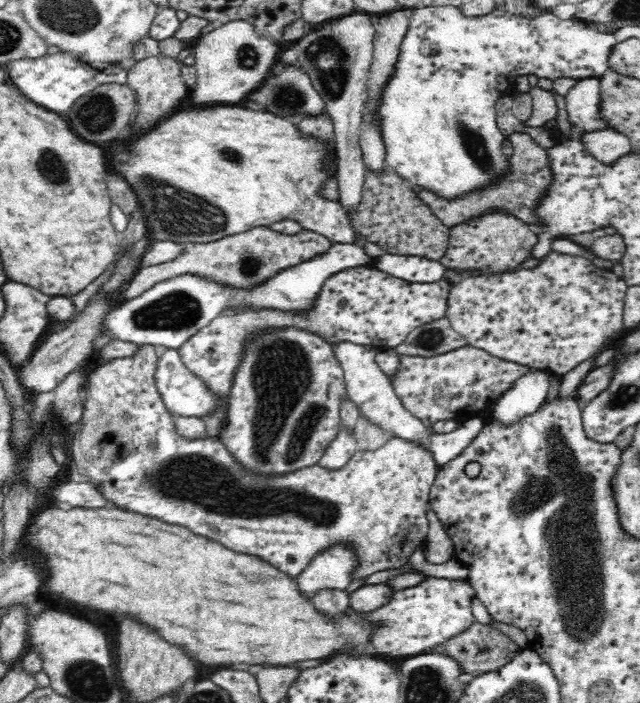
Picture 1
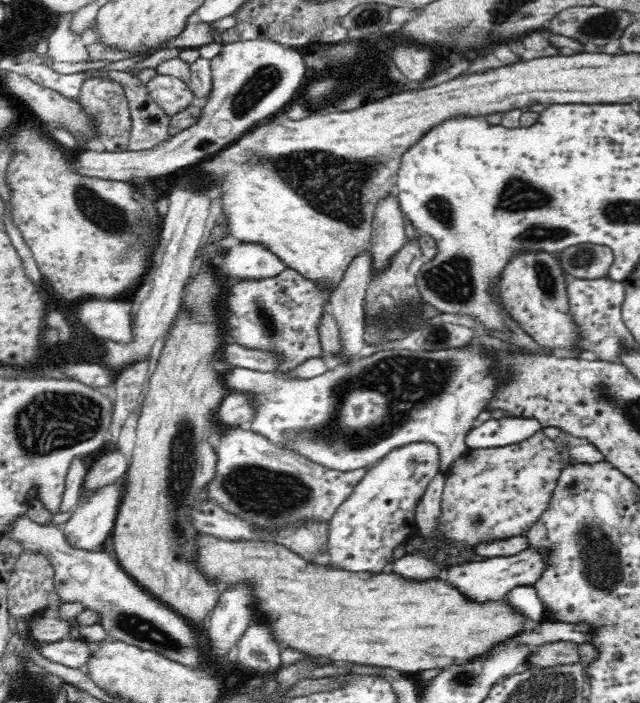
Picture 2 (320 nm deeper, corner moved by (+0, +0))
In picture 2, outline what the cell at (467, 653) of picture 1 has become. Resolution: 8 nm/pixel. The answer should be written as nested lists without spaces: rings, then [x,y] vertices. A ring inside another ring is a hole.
[[[556,640],[541,644],[527,660],[528,668],[560,666],[561,664],[580,663],[581,656],[577,642]]]

